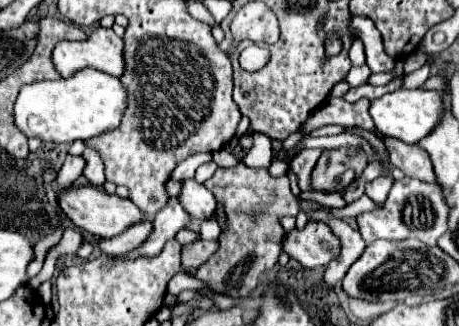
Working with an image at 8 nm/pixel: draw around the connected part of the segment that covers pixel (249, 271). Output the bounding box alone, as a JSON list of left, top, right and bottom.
[193,163,317,299]

